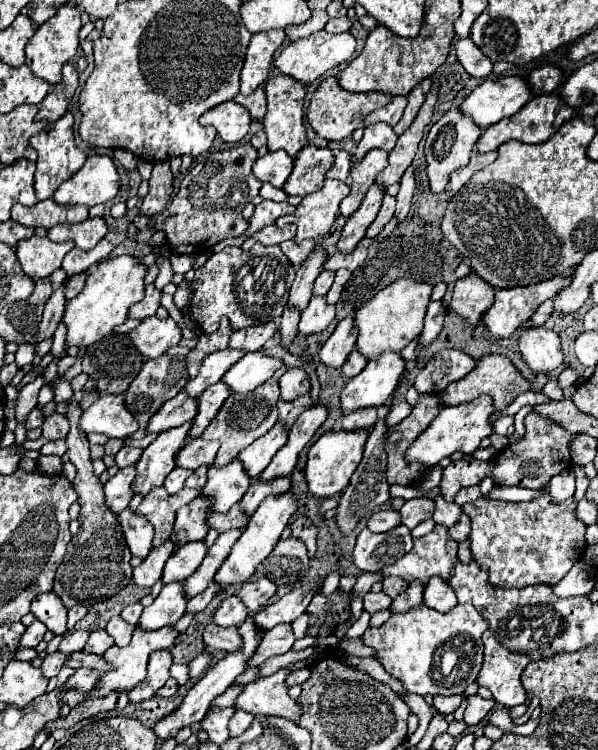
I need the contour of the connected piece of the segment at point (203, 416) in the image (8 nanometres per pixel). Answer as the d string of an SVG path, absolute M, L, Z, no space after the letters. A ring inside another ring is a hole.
M215 383L197 397L197 415L195 415L193 425L189 429L189 435L187 435L189 439L197 439L207 429L207 425L213 421L215 413L219 411L219 405L223 405L223 401L229 395L231 393L227 393L227 385Z

